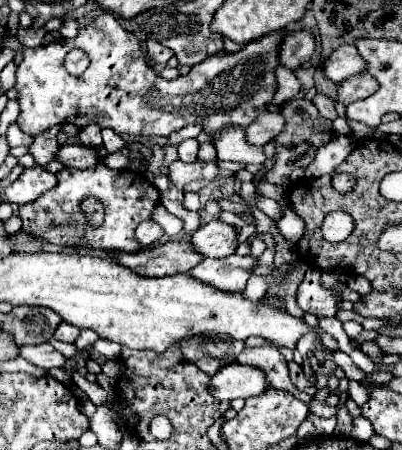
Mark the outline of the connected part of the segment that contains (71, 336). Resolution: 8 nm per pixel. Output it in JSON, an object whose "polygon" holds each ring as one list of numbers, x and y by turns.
{"polygon":[[60,323,58,329,54,331,54,337,64,343,74,343,78,339,78,335,80,335,78,327,70,327,70,323]]}

